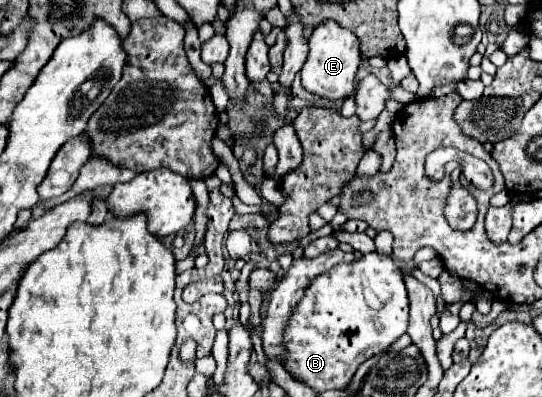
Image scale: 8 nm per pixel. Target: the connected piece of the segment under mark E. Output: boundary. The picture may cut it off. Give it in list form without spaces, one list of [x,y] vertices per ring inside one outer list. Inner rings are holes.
[[[327,21],[315,27],[309,39],[309,57],[301,69],[301,83],[309,93],[315,93],[329,101],[347,99],[355,95],[359,65],[361,65],[359,39],[351,35],[351,31],[347,31],[345,27]]]

